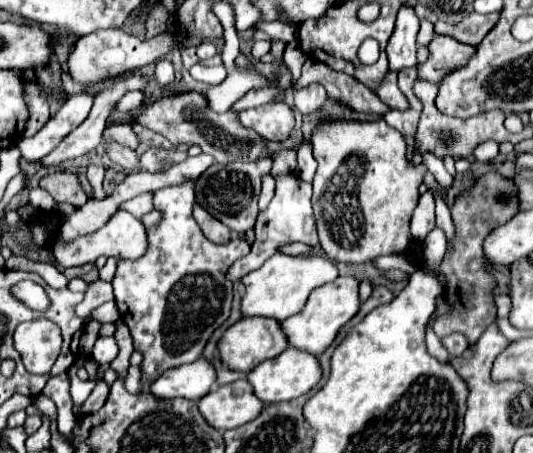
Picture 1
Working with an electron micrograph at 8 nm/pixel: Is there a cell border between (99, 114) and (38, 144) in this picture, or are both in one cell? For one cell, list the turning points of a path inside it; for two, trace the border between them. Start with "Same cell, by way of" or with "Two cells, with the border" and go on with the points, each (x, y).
Two cells, with the border (42, 160), (52, 150), (55, 150), (58, 144), (70, 132), (76, 130), (86, 120), (93, 106), (93, 97)

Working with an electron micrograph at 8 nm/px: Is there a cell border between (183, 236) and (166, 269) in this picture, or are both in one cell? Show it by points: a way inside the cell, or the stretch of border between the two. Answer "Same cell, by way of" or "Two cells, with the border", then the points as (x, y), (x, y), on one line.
Same cell, by way of (174, 253)

